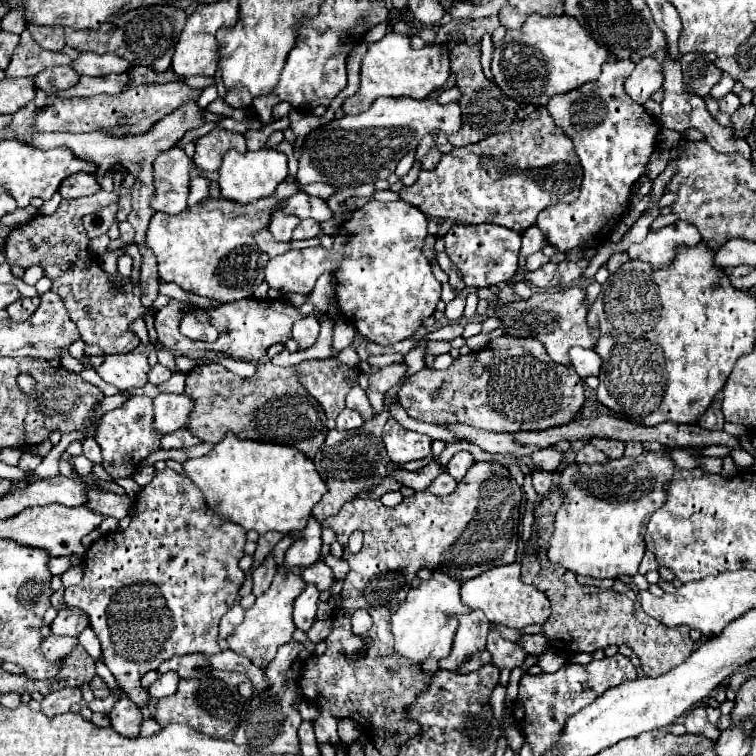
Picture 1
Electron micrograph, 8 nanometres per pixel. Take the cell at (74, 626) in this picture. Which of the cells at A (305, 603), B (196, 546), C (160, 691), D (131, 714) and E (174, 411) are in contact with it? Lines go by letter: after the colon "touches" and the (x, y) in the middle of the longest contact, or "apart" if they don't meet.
A: apart
B: touches (83, 612)
C: apart
D: apart
E: apart

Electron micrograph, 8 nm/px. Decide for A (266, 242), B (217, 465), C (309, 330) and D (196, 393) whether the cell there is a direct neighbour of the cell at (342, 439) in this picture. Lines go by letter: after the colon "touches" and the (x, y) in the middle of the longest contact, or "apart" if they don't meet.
A: apart
B: touches (323, 482)
C: apart
D: touches (321, 445)

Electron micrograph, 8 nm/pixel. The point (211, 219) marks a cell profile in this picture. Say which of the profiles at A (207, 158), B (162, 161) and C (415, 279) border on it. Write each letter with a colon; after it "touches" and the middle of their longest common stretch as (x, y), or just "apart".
A: apart
B: touches (171, 213)
C: touches (264, 269)

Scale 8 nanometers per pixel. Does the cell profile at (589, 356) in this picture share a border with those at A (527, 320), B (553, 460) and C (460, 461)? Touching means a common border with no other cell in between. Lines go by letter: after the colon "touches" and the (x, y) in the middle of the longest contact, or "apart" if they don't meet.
A: touches (574, 346)
B: apart
C: apart

